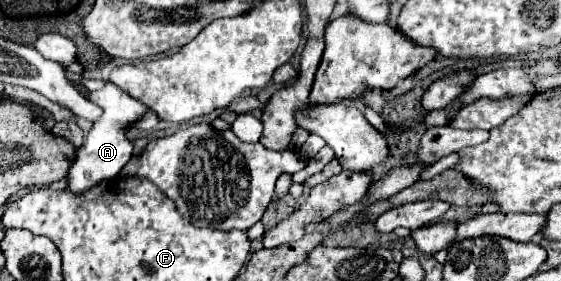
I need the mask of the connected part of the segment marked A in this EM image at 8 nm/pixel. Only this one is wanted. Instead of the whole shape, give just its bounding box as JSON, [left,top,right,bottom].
[68,82,148,192]

